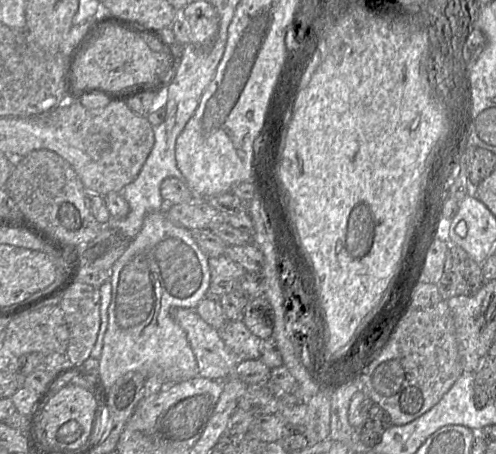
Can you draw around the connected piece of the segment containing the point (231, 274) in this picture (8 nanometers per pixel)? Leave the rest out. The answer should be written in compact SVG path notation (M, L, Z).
M225 255L208 258L208 263L211 275L205 298L220 299L233 288L239 287L239 280L246 272L241 265Z

